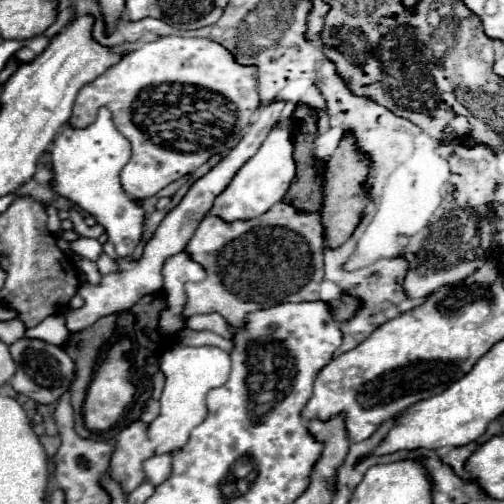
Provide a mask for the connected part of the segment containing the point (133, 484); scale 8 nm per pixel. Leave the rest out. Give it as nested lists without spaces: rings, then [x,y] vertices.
[[[142,421],[132,423],[118,435],[116,449],[110,461],[110,477],[124,487],[124,493],[132,493],[140,483],[144,483],[142,463],[154,455],[154,445],[146,435],[146,425]]]

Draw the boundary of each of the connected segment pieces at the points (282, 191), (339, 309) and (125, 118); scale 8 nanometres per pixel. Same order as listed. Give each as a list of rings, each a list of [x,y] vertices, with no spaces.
[[[290,117],[284,127],[280,129],[272,129],[270,135],[266,137],[266,141],[262,143],[262,147],[258,149],[258,153],[248,159],[240,171],[234,175],[232,183],[216,197],[214,207],[212,207],[212,215],[222,217],[222,221],[246,221],[246,219],[254,219],[262,213],[266,213],[274,203],[282,201],[282,197],[286,195],[294,175],[296,175],[296,165],[292,159],[292,129],[294,129],[294,119]]]
[[[340,295],[338,299],[328,301],[328,305],[330,305],[332,317],[336,321],[346,321],[346,319],[350,319],[360,309],[360,301],[350,297],[350,295]]]
[[[168,35],[138,45],[132,53],[126,53],[116,65],[106,69],[106,73],[84,85],[68,125],[74,129],[92,125],[100,107],[106,107],[112,113],[116,129],[132,143],[132,157],[120,173],[122,189],[132,199],[142,201],[156,195],[168,183],[188,175],[190,169],[200,167],[212,155],[234,147],[258,105],[260,97],[254,67],[238,65],[230,51],[210,39]]]

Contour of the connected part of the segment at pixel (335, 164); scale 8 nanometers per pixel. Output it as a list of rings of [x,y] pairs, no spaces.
[[[348,135],[340,141],[338,149],[334,151],[332,159],[326,165],[326,171],[322,175],[322,195],[324,203],[320,209],[322,217],[322,227],[324,227],[324,243],[330,249],[340,247],[356,229],[362,217],[362,209],[368,205],[368,195],[362,189],[362,183],[366,179],[368,171],[368,161],[356,151],[354,139]]]

